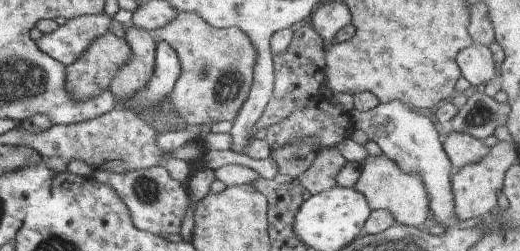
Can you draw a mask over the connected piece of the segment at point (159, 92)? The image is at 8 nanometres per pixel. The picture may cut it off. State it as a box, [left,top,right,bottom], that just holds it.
[116,41,181,113]

